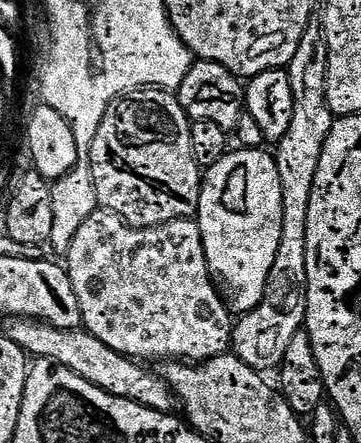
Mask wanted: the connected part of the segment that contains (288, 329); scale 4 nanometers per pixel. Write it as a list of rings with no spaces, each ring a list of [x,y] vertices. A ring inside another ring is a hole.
[[[324,28],[306,29],[299,43],[299,51],[295,51],[287,67],[291,79],[291,91],[295,95],[295,111],[291,115],[291,127],[287,127],[287,135],[283,135],[283,139],[275,145],[277,170],[283,187],[283,235],[277,265],[271,267],[265,296],[269,299],[274,297],[277,302],[272,305],[272,300],[262,301],[259,307],[244,314],[233,326],[232,352],[240,361],[258,371],[280,370],[283,355],[287,355],[287,347],[291,344],[291,339],[295,339],[295,335],[302,332],[305,312],[309,306],[307,303],[309,294],[307,211],[311,207],[315,171],[319,167],[325,140],[335,120],[332,111],[329,110],[325,94],[328,66],[329,48],[325,42]]]

